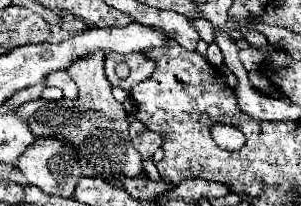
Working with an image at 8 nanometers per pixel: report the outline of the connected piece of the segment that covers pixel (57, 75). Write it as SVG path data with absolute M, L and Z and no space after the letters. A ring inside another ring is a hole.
M52 72L52 76L46 76L46 84L60 88L68 100L74 100L74 96L78 94L76 84L70 80L66 72Z

